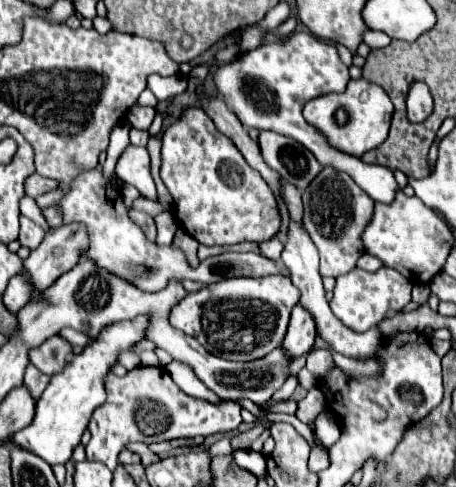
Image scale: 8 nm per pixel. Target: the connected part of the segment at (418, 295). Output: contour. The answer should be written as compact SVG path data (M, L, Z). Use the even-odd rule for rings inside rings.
M414 284L412 288L412 302L416 304L424 304L430 296L430 290L428 290L428 284Z

